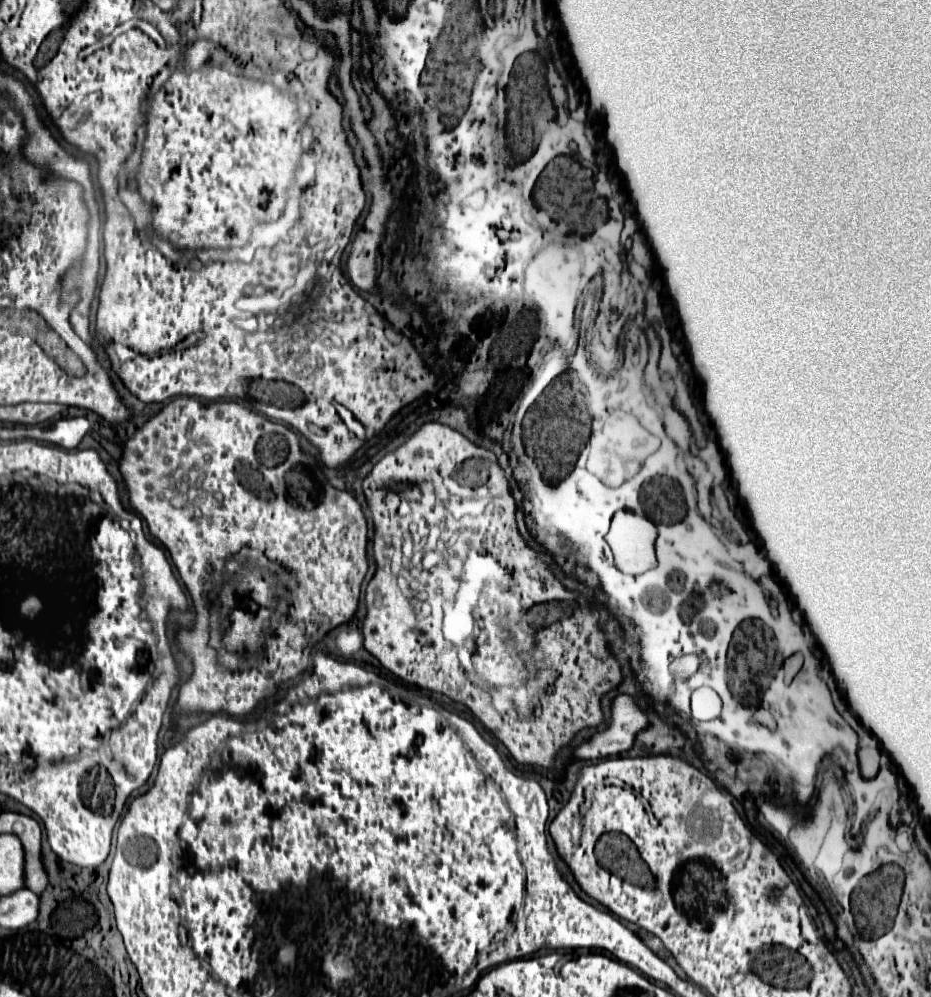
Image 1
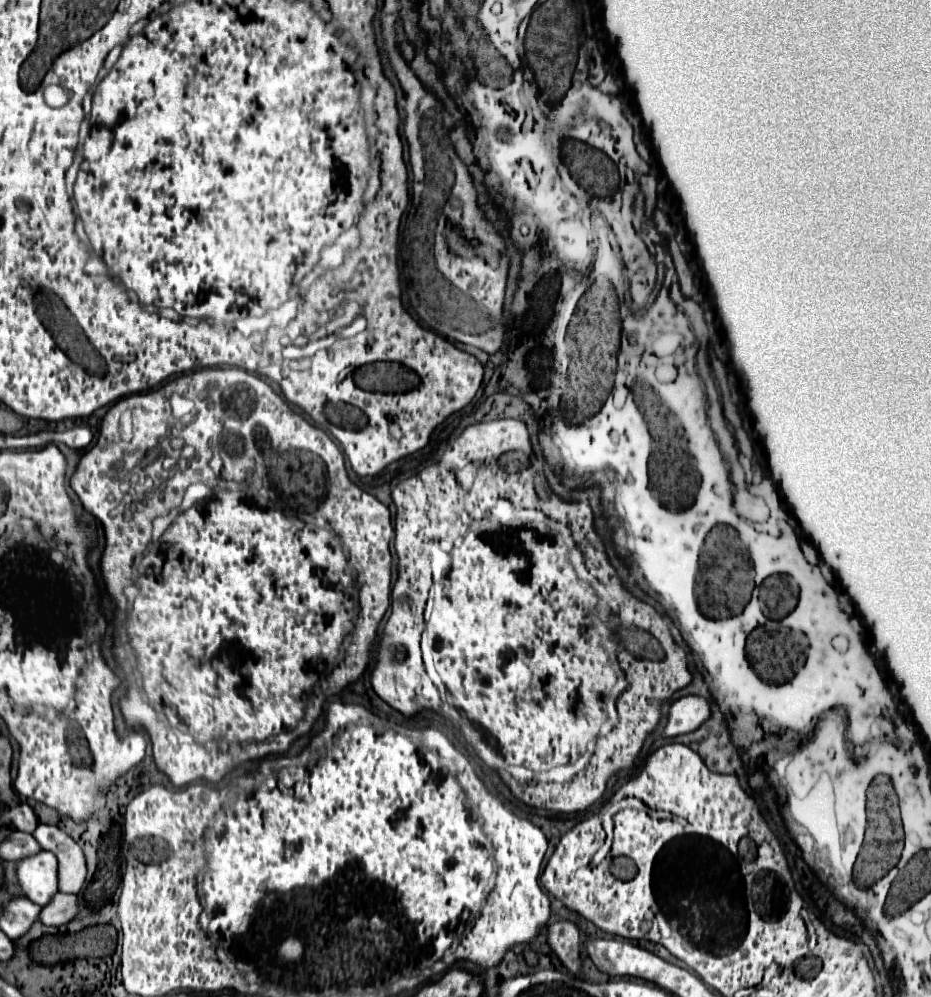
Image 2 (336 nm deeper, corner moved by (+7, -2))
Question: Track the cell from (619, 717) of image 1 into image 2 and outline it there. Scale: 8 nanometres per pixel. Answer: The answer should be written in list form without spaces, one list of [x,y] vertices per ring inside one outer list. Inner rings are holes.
[[[684,696],[670,706],[670,714],[666,726],[662,730],[662,738],[674,738],[678,734],[686,734],[696,730],[710,716],[708,700],[700,696]]]

